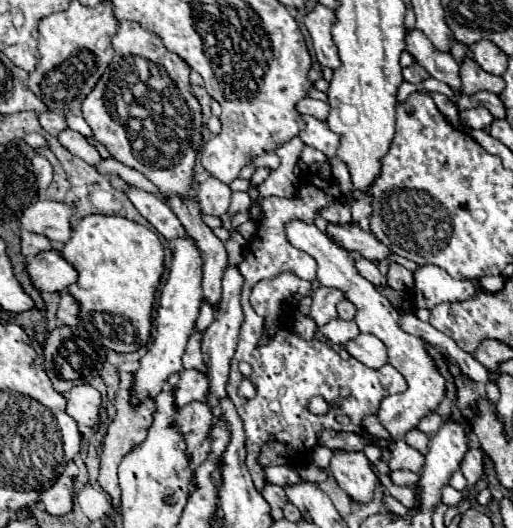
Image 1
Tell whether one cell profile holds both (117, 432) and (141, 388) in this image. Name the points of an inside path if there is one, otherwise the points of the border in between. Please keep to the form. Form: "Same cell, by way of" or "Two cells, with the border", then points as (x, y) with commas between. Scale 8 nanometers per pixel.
Two cells, with the border (133, 374), (133, 383), (130, 387), (130, 405), (132, 407), (139, 407), (148, 399), (155, 400)

